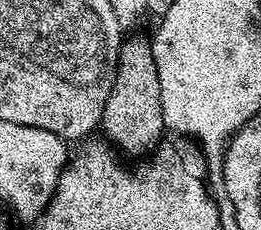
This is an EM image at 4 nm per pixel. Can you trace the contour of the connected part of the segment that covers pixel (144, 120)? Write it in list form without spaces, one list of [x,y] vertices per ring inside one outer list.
[[[136,35],[121,42],[114,85],[110,85],[110,97],[106,97],[106,109],[102,113],[99,130],[103,138],[124,157],[147,156],[161,142],[160,134],[166,131],[162,117],[162,85],[158,85],[158,65],[154,65],[151,38],[143,39]]]

